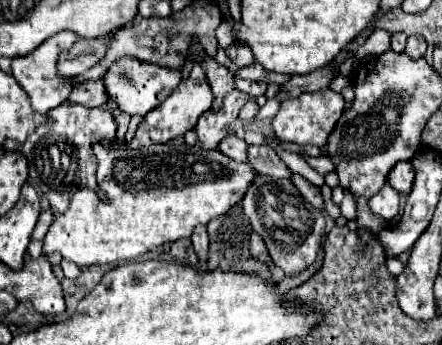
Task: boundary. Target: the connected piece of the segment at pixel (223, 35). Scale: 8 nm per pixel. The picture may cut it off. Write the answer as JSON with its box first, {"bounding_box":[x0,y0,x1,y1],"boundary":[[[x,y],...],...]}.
{"bounding_box":[216,19,234,49],"boundary":[[[224,19],[222,25],[216,31],[216,39],[218,39],[218,45],[222,49],[226,49],[228,45],[232,45],[232,25],[234,25],[232,19]]]}

